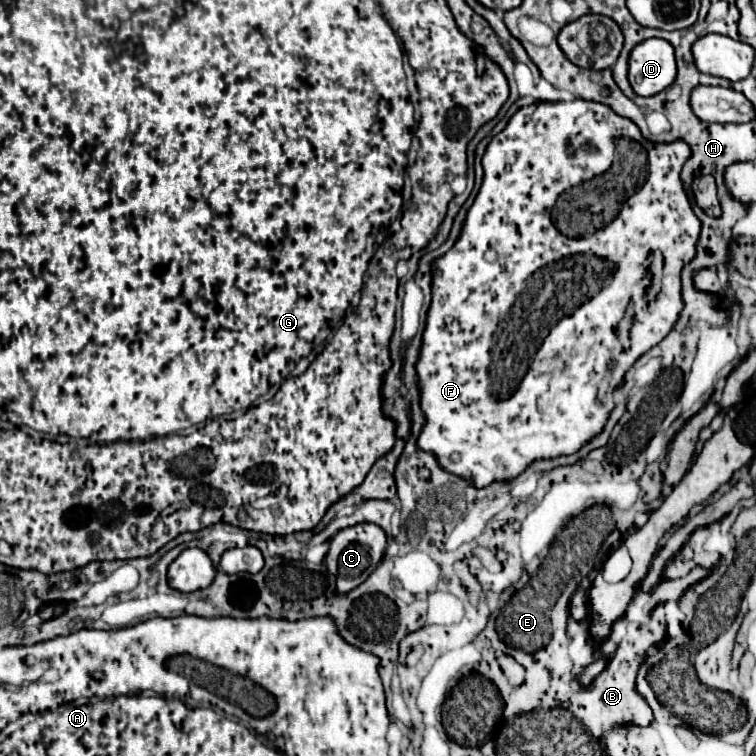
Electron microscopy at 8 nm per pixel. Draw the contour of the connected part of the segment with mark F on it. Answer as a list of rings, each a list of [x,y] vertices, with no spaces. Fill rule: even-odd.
[[[575,99],[575,101],[567,101],[567,103],[565,101],[533,103],[533,105],[521,107],[509,119],[507,127],[499,135],[493,137],[493,141],[487,145],[487,151],[483,155],[485,179],[483,179],[481,191],[475,197],[475,203],[471,205],[471,209],[467,213],[463,233],[461,233],[459,241],[443,257],[435,259],[435,263],[431,267],[433,301],[431,301],[431,309],[427,313],[421,357],[417,361],[417,373],[419,373],[419,385],[421,385],[421,409],[427,417],[427,425],[423,427],[417,445],[423,451],[433,453],[445,471],[471,479],[475,483],[475,487],[485,487],[493,481],[517,477],[535,459],[571,455],[571,453],[579,451],[581,445],[585,445],[589,439],[593,439],[603,429],[607,415],[611,413],[611,409],[615,405],[613,391],[623,383],[625,371],[645,351],[649,351],[653,345],[657,345],[673,329],[673,325],[679,317],[679,311],[683,309],[679,273],[681,273],[681,267],[693,259],[695,243],[697,243],[699,229],[701,229],[699,227],[701,223],[695,217],[691,203],[683,191],[681,179],[679,179],[681,167],[689,159],[689,155],[691,155],[691,149],[685,141],[653,145],[641,137],[639,127],[631,119],[619,117],[611,107],[607,107],[603,103],[585,101],[585,99]],[[653,249],[659,249],[665,257],[663,291],[657,295],[657,301],[645,301],[645,305],[643,305],[641,295],[643,295],[645,281],[649,277],[647,265],[649,265],[649,255]],[[631,299],[635,301],[637,311],[635,311],[635,321],[633,321],[631,335],[629,335],[631,345],[629,345],[629,349],[623,349],[621,343],[617,341],[613,329],[621,321],[621,313]]]

